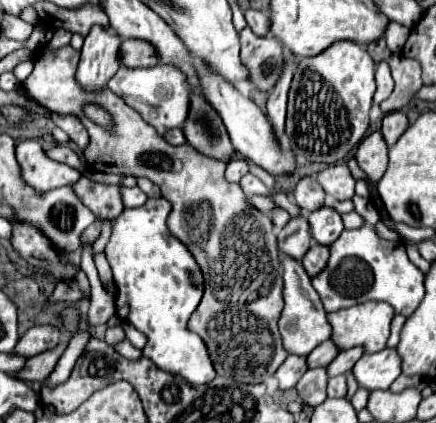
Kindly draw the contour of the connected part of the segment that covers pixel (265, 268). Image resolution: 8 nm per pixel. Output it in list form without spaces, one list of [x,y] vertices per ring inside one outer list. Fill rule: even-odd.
[[[70,45],[62,49],[42,47],[34,57],[34,71],[24,81],[24,89],[52,113],[74,115],[82,121],[92,139],[84,151],[90,167],[102,173],[146,177],[160,185],[162,197],[172,203],[172,213],[168,217],[170,233],[190,249],[206,279],[206,291],[190,317],[190,329],[204,339],[218,375],[238,383],[258,383],[274,375],[288,353],[278,333],[278,317],[282,313],[282,267],[270,217],[248,205],[238,183],[226,183],[226,163],[198,153],[188,143],[182,145],[180,159],[180,147],[166,143],[138,111],[122,101],[122,97],[108,89],[106,93],[82,93],[74,81],[78,57],[80,51]],[[84,103],[98,103],[110,111],[122,133],[110,135],[86,119],[82,113]]]

